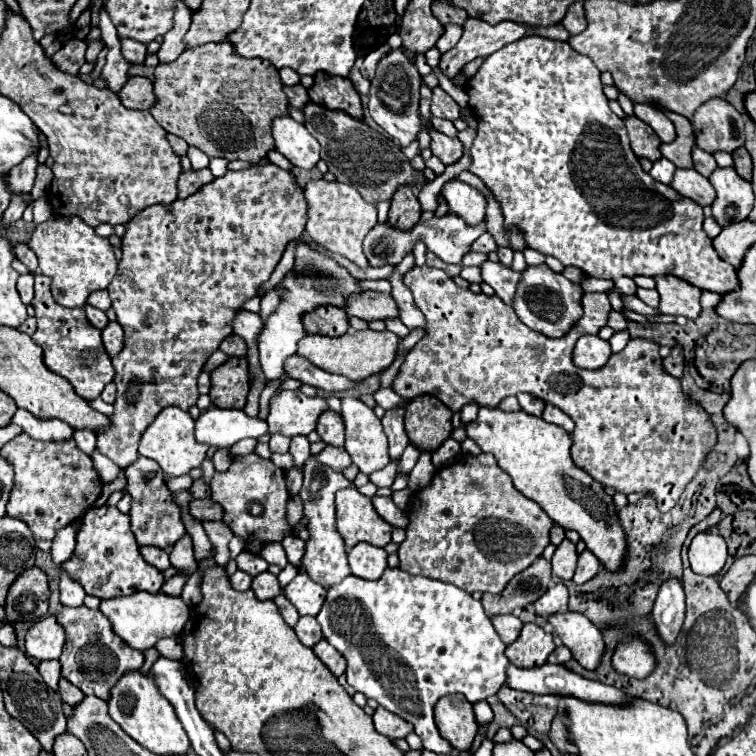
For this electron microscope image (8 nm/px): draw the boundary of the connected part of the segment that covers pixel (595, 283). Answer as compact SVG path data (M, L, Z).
M584 279L582 289L586 293L590 293L590 291L608 291L608 289L614 289L614 283L608 281L608 279Z

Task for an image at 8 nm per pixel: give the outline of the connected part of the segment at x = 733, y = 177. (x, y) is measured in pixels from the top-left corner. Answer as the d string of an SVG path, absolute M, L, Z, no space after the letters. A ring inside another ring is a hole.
M718 167L710 177L716 189L716 201L712 203L712 217L720 227L744 221L754 205L752 185L744 181L732 167Z

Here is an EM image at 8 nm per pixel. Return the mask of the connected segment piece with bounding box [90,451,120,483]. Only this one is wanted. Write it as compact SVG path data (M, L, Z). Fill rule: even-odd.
M94 451L90 457L92 457L92 461L94 461L94 467L96 467L100 479L102 479L104 483L112 483L112 481L116 479L116 475L120 473L120 467L118 467L114 461L110 461L106 455L102 455L100 451Z

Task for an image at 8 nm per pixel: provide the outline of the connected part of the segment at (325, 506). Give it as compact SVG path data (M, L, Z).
M310 457L304 463L304 487L300 491L300 497L304 501L304 519L308 521L310 541L306 541L306 553L302 559L304 571L322 587L332 587L344 577L350 575L350 567L346 561L346 547L342 537L336 531L336 513L334 513L334 495L340 489L350 487L352 483L338 471L334 471L328 465L322 465L316 457Z

